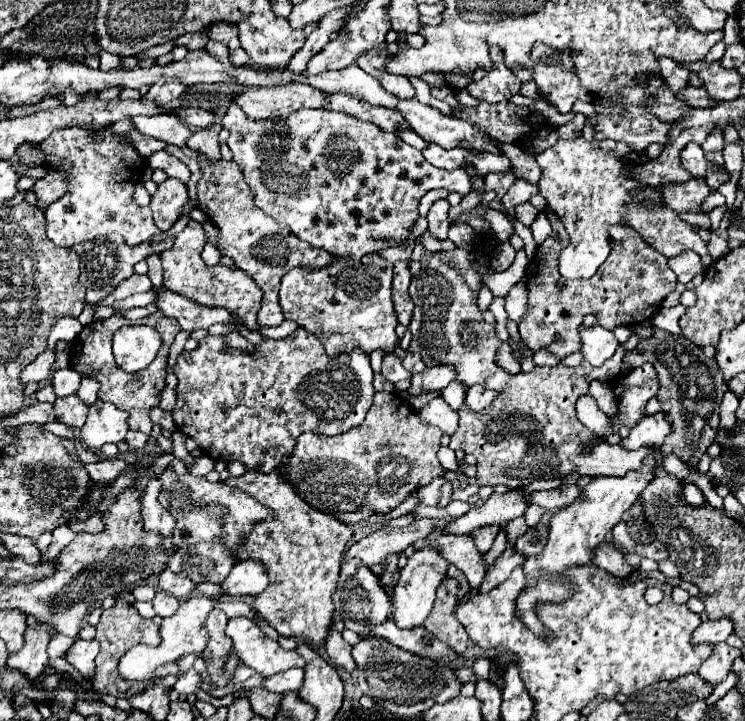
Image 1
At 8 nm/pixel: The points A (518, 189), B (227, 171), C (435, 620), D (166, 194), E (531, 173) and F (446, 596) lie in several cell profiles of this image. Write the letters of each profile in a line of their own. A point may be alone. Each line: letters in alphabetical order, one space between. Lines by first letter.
A
B
C F
D
E

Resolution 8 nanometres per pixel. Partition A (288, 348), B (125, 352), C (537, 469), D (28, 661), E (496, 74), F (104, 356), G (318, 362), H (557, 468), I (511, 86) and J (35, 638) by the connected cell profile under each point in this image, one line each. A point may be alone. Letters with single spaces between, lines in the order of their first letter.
A G
B
C H
D J
E I
F

